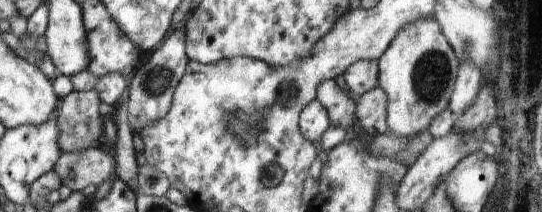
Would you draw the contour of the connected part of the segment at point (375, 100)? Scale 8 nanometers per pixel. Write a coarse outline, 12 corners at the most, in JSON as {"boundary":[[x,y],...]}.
{"boundary":[[380,85],[355,104],[358,122],[368,135],[384,134],[387,94]]}

